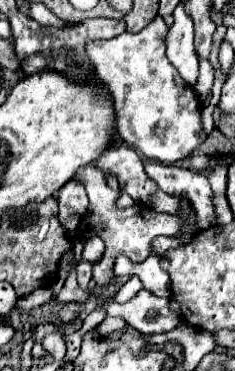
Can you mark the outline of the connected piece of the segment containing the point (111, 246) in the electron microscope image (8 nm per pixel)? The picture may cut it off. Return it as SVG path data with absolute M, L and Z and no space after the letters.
M94 164L80 168L76 176L86 186L86 192L90 198L88 212L78 227L78 232L86 230L86 233L78 233L78 235L81 239L87 239L90 234L88 230L94 228L94 235L100 236L106 244L104 258L94 266L94 280L98 284L108 284L112 280L112 266L114 266L114 260L118 254L126 254L130 258L148 258L150 256L150 244L156 236L164 236L164 234L172 236L172 234L180 232L180 218L176 214L156 214L154 210L150 210L148 206L142 206L142 204L134 204L132 208L118 210L114 206L114 202L118 198L118 190L112 190L108 186L106 176L102 176L102 172Z

